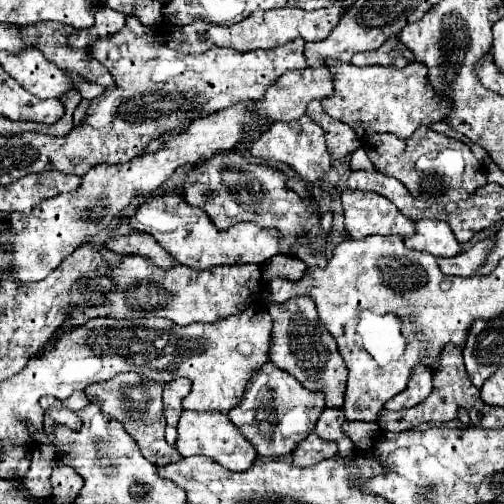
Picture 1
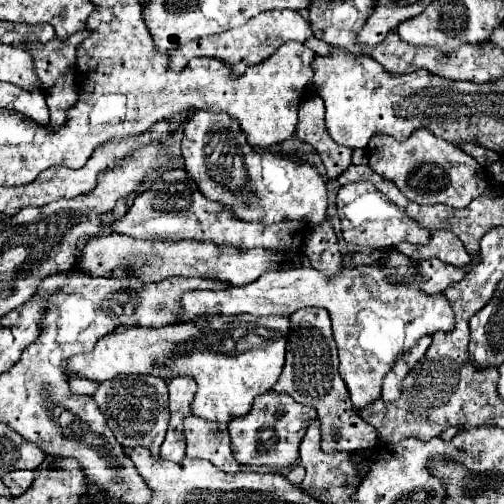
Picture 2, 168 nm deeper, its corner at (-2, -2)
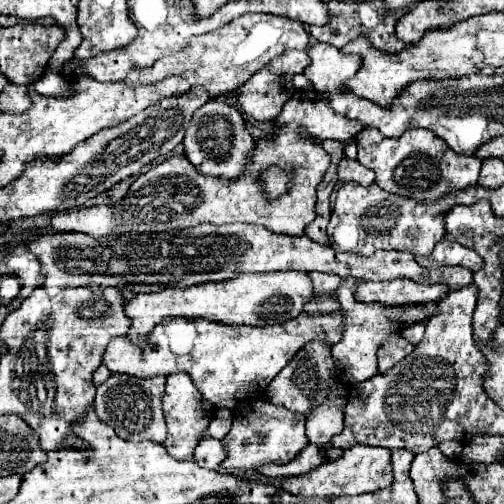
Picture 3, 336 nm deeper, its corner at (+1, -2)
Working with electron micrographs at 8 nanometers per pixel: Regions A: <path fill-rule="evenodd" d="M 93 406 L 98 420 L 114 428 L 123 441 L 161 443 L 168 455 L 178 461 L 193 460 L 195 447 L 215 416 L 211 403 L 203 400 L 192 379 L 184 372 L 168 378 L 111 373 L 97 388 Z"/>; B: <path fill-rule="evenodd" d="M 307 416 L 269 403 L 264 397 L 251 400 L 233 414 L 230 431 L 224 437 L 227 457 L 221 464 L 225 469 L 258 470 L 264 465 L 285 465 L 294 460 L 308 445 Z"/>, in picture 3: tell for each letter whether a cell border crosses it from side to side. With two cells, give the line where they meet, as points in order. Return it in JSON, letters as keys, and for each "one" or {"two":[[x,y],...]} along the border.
{"A":{"two":[[167,378],[161,396],[161,408],[167,430],[163,443]]},"B":"one"}

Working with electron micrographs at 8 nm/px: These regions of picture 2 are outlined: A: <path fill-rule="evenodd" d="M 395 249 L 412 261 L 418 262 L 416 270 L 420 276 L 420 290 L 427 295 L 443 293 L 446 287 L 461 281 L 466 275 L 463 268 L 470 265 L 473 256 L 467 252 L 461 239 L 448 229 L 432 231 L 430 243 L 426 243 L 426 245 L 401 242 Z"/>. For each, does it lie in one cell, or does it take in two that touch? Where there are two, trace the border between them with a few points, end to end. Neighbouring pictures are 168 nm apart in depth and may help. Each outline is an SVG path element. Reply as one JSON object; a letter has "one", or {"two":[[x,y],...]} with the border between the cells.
{"A":{"two":[[417,261],[435,257],[462,268]]}}

